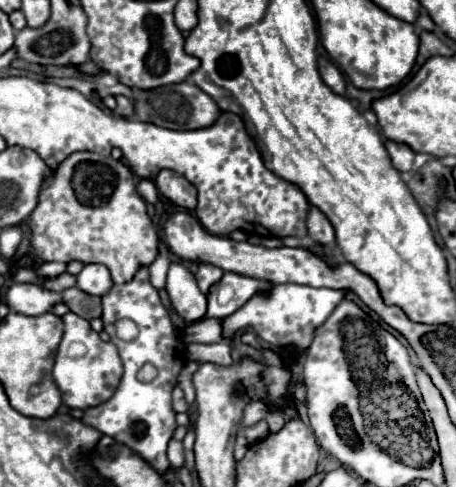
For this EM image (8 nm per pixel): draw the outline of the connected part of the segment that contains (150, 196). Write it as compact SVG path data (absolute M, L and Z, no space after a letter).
M143 179L143 181L137 185L137 191L139 191L139 195L141 195L147 203L155 203L155 201L157 201L157 187L155 187L149 179Z

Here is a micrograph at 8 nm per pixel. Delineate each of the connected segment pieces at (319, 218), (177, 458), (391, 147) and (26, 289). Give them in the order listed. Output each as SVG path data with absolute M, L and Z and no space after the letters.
M311 207L307 213L307 229L309 229L309 237L325 247L333 247L335 243L335 229L329 223L329 219L317 209Z
M171 439L171 441L169 441L167 459L169 459L169 463L171 463L171 467L173 467L173 469L177 469L177 471L179 471L179 469L183 467L185 457L183 457L183 443L181 443L181 441L175 441L175 439Z
M385 141L385 149L391 157L391 163L397 171L411 171L413 167L413 149L405 143L395 143L395 141Z
M13 283L7 293L7 305L21 315L43 315L61 301L59 293L47 291L35 283Z

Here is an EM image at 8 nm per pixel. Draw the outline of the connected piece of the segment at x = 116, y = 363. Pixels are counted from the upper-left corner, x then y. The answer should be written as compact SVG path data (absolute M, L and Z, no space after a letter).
M71 311L63 315L63 323L65 323L65 335L55 355L53 379L61 391L63 405L71 409L95 407L113 395L121 379L123 365L121 365L117 347L113 343L103 343L101 337L91 329L89 321L83 317L77 317Z

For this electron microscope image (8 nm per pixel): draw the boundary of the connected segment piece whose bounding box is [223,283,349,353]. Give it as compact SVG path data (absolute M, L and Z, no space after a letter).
M275 285L269 291L259 291L253 295L237 313L223 319L223 335L229 337L245 327L251 327L263 341L267 341L273 347L303 353L311 341L315 329L331 315L331 311L339 305L339 301L345 299L349 289L327 289L327 287L309 287L309 285Z

